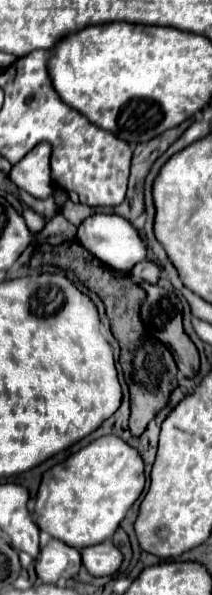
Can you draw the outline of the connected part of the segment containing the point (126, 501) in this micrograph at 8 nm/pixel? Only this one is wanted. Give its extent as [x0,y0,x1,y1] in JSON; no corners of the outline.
[36,435,146,549]

